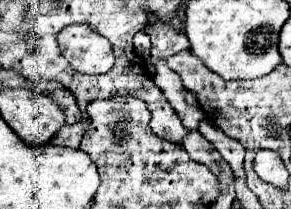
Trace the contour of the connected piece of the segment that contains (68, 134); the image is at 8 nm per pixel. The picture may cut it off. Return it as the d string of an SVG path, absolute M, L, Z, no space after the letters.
M80 121L76 125L64 125L58 135L54 135L52 143L54 145L64 145L64 147L72 147L72 149L78 149L80 147L80 139L84 135L84 131L88 129L90 121Z

